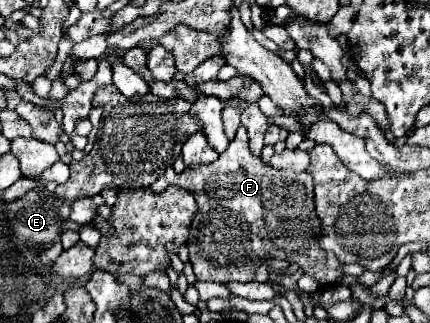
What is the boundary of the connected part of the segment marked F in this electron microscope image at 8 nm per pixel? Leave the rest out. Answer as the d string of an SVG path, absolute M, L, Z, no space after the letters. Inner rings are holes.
M244 126L216 162L186 168L182 188L194 194L200 208L192 224L196 238L188 242L190 262L200 280L252 282L260 258L296 262L326 286L342 276L340 260L318 246L322 228L314 212L312 176L294 170L266 170L266 164L250 152Z

